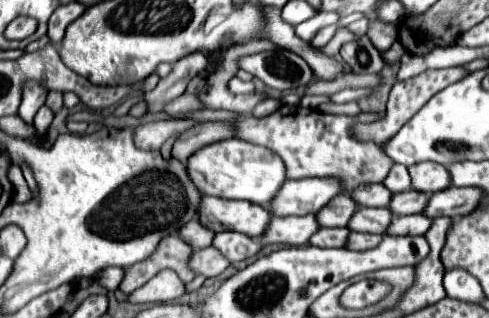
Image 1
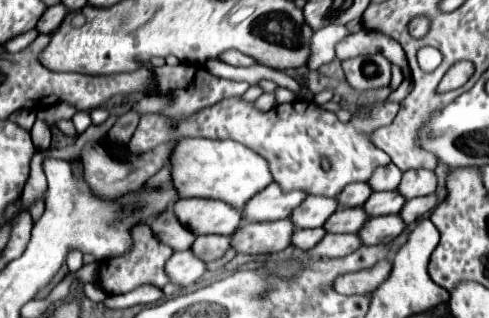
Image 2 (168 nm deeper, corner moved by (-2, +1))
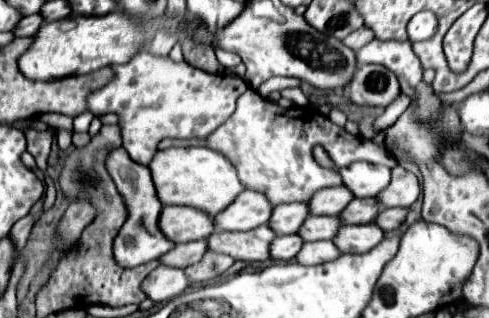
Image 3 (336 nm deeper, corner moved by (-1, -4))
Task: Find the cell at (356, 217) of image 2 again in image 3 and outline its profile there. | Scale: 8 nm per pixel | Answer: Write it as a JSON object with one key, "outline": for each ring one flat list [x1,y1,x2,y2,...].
{"outline":[[309,216,305,224,297,230,297,234,305,242,315,242,315,240,333,240,341,226,341,220,337,216]]}

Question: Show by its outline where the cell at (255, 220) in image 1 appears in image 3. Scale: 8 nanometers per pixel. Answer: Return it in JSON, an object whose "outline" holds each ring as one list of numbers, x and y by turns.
{"outline":[[163,206,159,228,173,244,203,240,213,232,213,218,189,206]]}

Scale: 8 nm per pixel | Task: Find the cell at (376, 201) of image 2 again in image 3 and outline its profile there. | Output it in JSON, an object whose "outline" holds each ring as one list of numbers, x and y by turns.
{"outline":[[353,198,349,206,339,214,343,224,369,224,377,216,379,204,375,198]]}

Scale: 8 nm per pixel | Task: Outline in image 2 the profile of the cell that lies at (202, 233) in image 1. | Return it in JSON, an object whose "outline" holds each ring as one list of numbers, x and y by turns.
{"outline":[[174,211,158,215,158,219,154,219,152,223,152,231,154,235,158,235,158,239,162,239,162,243,170,245,174,251,190,249,196,241,196,235,176,219]]}

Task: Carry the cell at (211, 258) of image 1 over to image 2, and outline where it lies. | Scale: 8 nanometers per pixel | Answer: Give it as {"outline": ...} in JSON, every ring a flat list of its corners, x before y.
{"outline":[[190,249,178,251,168,259,166,273,170,275,172,283,190,287,192,283,196,283,206,273,206,263,200,257,196,257]]}

